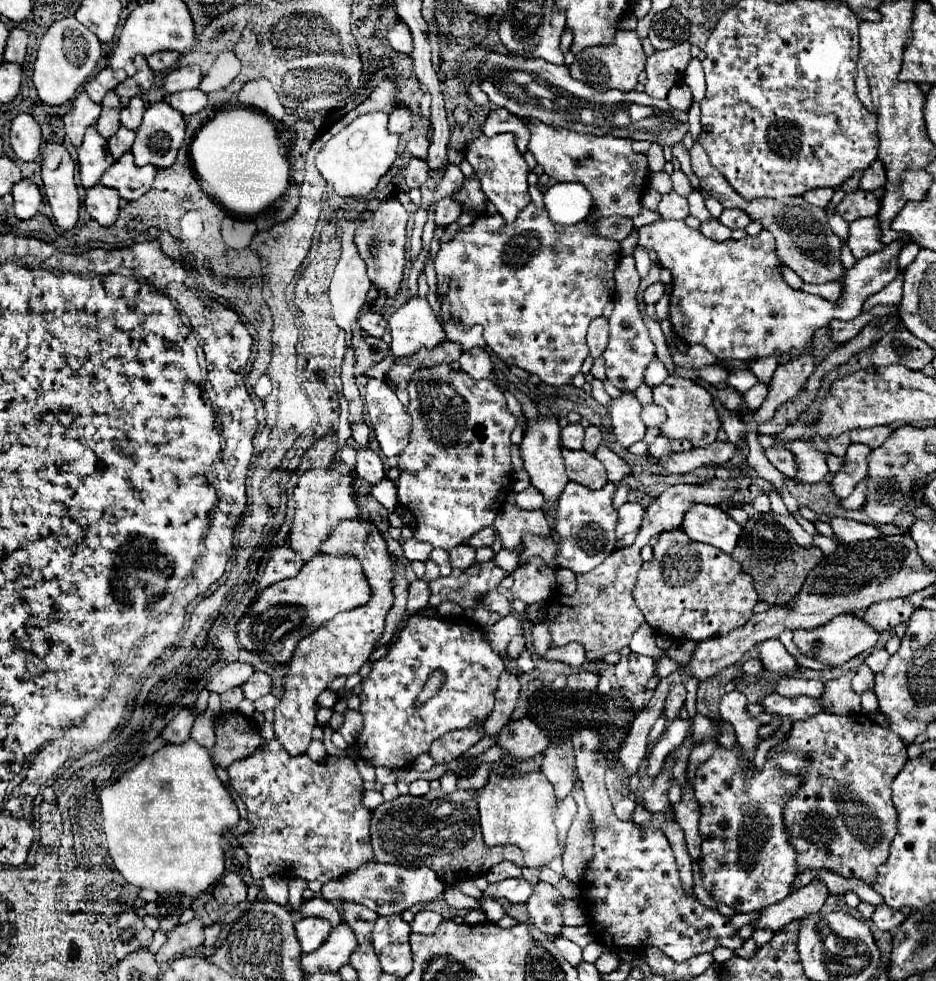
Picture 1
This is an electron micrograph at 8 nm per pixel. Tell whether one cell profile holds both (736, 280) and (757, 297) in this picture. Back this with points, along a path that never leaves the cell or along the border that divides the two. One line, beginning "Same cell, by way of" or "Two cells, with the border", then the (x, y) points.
Same cell, by way of (744, 291)

